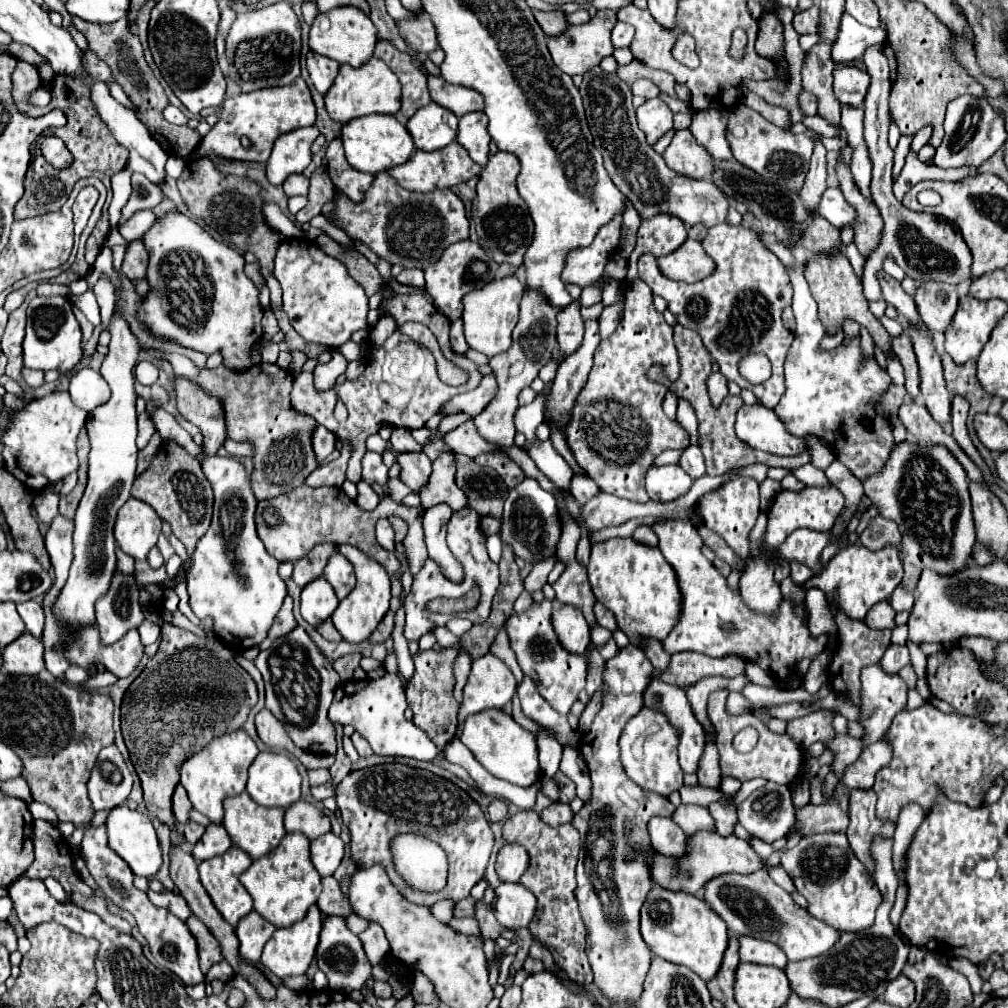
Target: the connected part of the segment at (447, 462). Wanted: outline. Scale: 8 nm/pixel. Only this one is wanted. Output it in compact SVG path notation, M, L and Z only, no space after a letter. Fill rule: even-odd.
M451 451L439 453L439 457L433 463L433 473L429 477L429 483L419 493L425 509L441 501L449 503L453 511L461 511L469 507L469 499L465 497L465 491L461 491L455 483L455 471L457 471L455 465L457 465L455 453Z

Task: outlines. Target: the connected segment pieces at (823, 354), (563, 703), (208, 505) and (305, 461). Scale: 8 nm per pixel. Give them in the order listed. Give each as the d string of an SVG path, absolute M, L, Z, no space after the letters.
M795 265L793 271L789 271L791 283L793 283L793 313L797 319L795 339L791 343L791 349L785 359L785 393L781 401L775 407L775 413L783 421L783 425L793 433L795 437L805 439L807 435L817 437L825 447L829 447L835 453L835 459L841 461L859 481L865 481L867 477L879 473L895 445L891 423L887 417L883 417L877 411L877 405L881 403L883 395L887 393L891 385L891 377L887 369L881 369L875 359L865 357L861 351L861 339L853 337L849 343L841 343L837 349L821 349L821 339L825 335L825 329L817 317L817 303L811 297L809 285L803 277L803 267Z
M547 599L543 603L535 603L525 613L513 613L507 619L505 627L509 631L511 649L517 653L517 661L523 673L529 677L535 677L539 693L545 697L545 701L561 715L567 715L571 705L577 701L579 691L585 689L587 663L583 657L573 655L559 645L555 631L551 627L551 607L553 603Z
M163 443L151 465L135 479L131 495L151 505L157 515L171 525L173 535L183 541L191 557L195 543L209 529L213 513L213 487L209 485L209 479L205 477L201 465L193 457L189 457L179 445Z
M259 363L251 365L245 371L231 371L219 365L217 369L205 369L201 371L197 383L211 395L223 397L223 407L225 407L225 419L227 419L227 435L233 441L239 443L251 443L253 445L253 473L251 473L251 489L257 499L271 499L281 493L287 493L307 479L307 475L317 467L315 451L313 451L313 431L317 423L305 415L297 413L291 403L289 403L289 393L293 389L293 375L279 365L273 363Z

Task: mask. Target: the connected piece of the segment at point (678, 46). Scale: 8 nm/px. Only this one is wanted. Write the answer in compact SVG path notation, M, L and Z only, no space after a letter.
M681 35L681 37L677 39L677 43L675 43L675 47L673 47L673 57L675 57L679 63L691 67L691 69L699 67L699 57L697 57L697 53L695 53L695 41L693 41L691 35Z

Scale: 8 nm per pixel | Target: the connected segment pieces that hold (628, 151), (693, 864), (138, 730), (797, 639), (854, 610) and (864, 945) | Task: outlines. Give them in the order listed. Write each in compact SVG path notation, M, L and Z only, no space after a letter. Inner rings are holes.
M595 65L593 69L589 69L589 73L583 75L579 89L593 143L605 159L605 169L617 189L627 199L631 199L641 217L653 217L651 211L671 213L679 217L687 227L697 223L713 227L725 221L729 209L729 199L725 197L725 193L721 193L721 189L717 189L717 185L713 185L713 181L709 179L695 181L671 171L665 165L665 159L653 151L653 147L645 141L645 135L637 129L635 109L631 105L631 90L633 95L646 100L658 97L660 89L651 80L641 78L629 87L619 79L617 73L605 73L601 65Z
M701 831L689 837L689 855L681 861L673 861L673 859L665 859L661 855L657 855L655 851L651 851L653 855L653 883L665 887L665 889L673 889L673 891L687 891L687 893L697 893L705 887L707 881L711 881L717 875L725 875L725 873L741 873L741 875L749 875L755 873L757 869L769 869L769 865L763 863L763 859L753 851L753 847L739 839L737 835L729 835L729 837L721 837L715 831Z
M163 623L161 645L157 655L145 665L141 675L129 685L121 703L121 733L131 755L131 763L141 779L143 797L149 813L175 829L171 795L179 783L179 769L183 761L195 753L181 745L183 737L197 737L197 751L201 751L213 737L241 729L251 707L257 703L257 687L251 675L235 661L235 651L215 637L197 637L195 633Z
M665 521L653 523L653 531L659 537L659 549L663 545L663 557L675 569L679 591L681 591L681 613L677 625L671 629L669 637L661 641L663 649L673 655L679 651L697 651L709 657L723 657L723 655L739 655L747 659L761 659L761 657L775 657L785 663L791 671L795 669L797 661L803 657L811 659L825 649L827 637L821 635L819 639L809 637L809 629L803 625L803 605L793 609L787 599L781 601L781 609L775 617L765 617L749 611L747 607L739 605L741 599L727 587L725 577L713 567L701 552L701 537L697 529L689 521ZM723 623L733 623L735 631L727 633L721 631Z
M855 541L853 545L841 549L825 565L825 571L819 577L811 577L805 583L805 589L819 587L827 595L831 595L835 589L839 589L835 607L837 609L841 607L853 619L863 619L875 603L885 601L895 591L895 587L901 583L901 577L903 577L903 567L901 567L897 549L893 549L893 545L885 545L885 549L879 549L877 553L873 553L871 549L863 549L863 545L859 541Z
M877 837L873 841L873 879L879 887L879 891L885 895L881 907L877 909L877 917L873 927L865 931L851 931L851 933L841 933L839 941L833 945L833 949L827 951L827 955L799 961L799 963L787 963L787 977L791 981L793 991L803 997L803 999L819 999L829 1007L841 1007L849 1001L855 1001L859 997L873 997L879 999L883 997L887 985L903 971L909 955L909 947L903 941L901 933L891 925L889 921L889 911L895 901L895 891L897 891L897 877L893 871L893 861L891 861L891 851L893 839Z

